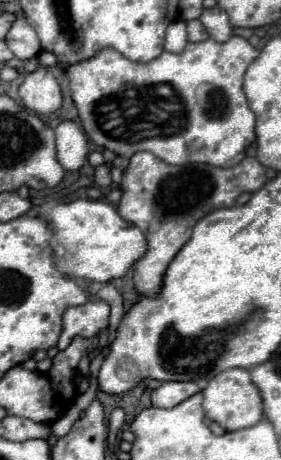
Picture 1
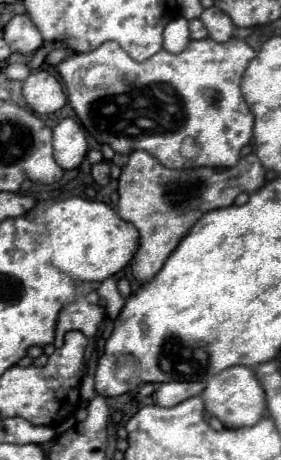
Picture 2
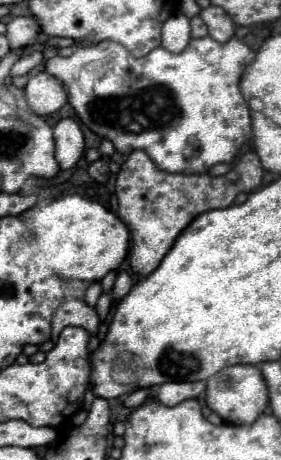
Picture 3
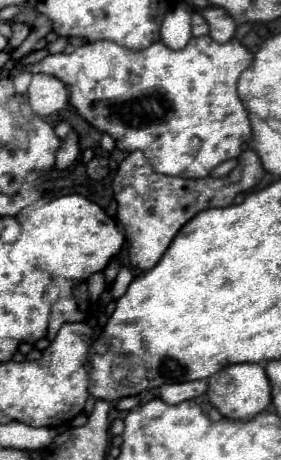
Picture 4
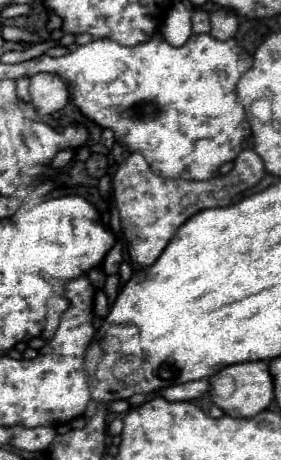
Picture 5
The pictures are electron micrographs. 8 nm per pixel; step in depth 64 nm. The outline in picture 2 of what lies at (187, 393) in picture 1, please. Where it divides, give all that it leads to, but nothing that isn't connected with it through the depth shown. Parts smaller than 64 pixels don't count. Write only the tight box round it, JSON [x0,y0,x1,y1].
[154,382,204,406]

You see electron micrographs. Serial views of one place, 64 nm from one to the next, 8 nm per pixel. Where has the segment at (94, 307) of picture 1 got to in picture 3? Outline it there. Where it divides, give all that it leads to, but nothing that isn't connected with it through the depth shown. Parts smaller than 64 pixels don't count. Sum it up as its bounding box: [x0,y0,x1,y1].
[50,298,100,342]

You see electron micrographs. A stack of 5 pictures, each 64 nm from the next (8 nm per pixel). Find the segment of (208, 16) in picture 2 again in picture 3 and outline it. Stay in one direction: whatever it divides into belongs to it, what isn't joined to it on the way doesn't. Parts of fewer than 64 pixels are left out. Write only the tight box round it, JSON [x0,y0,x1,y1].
[200,6,234,42]

